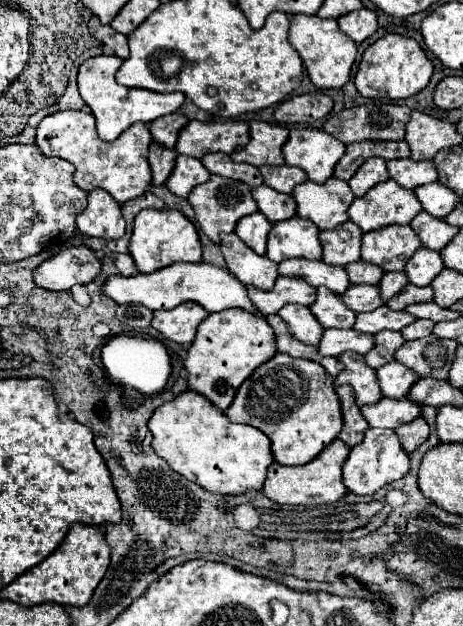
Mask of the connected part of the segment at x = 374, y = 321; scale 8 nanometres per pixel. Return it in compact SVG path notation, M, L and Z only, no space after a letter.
M386 305L374 309L374 311L368 311L368 313L358 313L356 315L356 323L354 323L354 329L356 331L362 331L362 333L378 333L378 331L384 331L384 329L392 329L392 331L400 331L404 329L406 325L414 323L416 319L406 315L404 311L392 311L388 309Z

